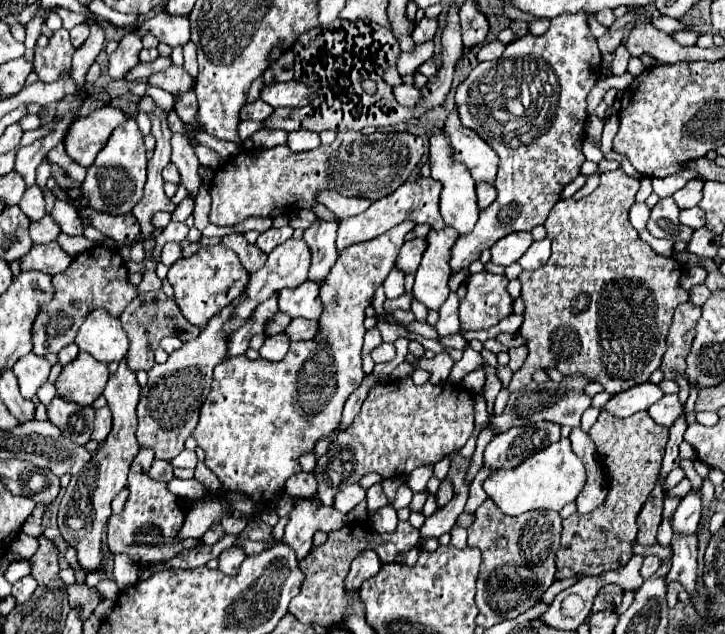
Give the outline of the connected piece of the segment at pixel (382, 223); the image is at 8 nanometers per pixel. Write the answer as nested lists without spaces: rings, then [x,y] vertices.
[[[418,176],[416,180],[408,180],[404,182],[398,190],[394,190],[392,194],[388,194],[386,198],[380,198],[376,202],[372,202],[372,206],[360,214],[360,216],[352,216],[352,218],[344,218],[340,220],[340,228],[338,228],[338,238],[336,238],[336,250],[344,250],[352,244],[360,244],[366,240],[372,240],[384,232],[388,232],[390,228],[402,224],[404,220],[412,220],[414,224],[428,224],[432,230],[442,230],[444,228],[444,220],[438,212],[438,196],[440,196],[440,186],[438,180],[432,180],[430,176]]]

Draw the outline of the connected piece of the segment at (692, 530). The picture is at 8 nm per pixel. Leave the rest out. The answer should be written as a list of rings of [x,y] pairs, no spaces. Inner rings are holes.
[[[688,492],[678,504],[678,510],[674,512],[672,518],[672,530],[674,534],[696,534],[698,522],[700,522],[700,512],[702,512],[702,502],[700,502],[700,492]]]

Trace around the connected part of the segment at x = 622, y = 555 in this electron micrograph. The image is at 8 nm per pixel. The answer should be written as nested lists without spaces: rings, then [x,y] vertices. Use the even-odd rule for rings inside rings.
[[[602,410],[588,436],[594,440],[606,472],[608,498],[606,504],[596,508],[592,514],[574,514],[564,520],[562,546],[556,554],[556,580],[564,580],[574,574],[596,576],[604,570],[620,568],[632,558],[632,544],[636,542],[636,516],[660,474],[660,464],[668,442],[668,428],[656,424],[648,412],[636,412],[628,418],[614,418]]]

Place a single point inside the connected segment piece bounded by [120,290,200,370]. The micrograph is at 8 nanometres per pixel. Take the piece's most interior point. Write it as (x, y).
(149, 317)

